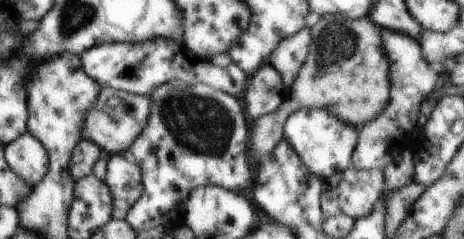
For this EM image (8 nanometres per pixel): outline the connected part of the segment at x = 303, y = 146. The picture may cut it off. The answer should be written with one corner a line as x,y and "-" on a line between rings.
314,107
301,108
293,112
286,119
283,131
284,139
291,149
296,151
306,168
322,180
329,180
352,166
351,160
358,142
359,129
326,109

